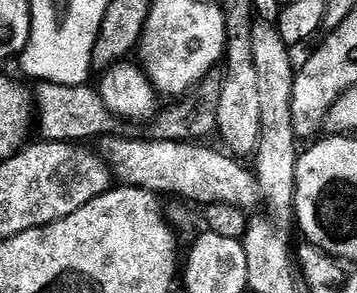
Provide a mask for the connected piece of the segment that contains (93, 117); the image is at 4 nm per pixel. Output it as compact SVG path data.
M44 81L38 82L35 87L33 98L37 127L41 129L44 140L83 143L96 136L98 139L114 136L122 130L120 118L109 111L100 94L88 84L65 85Z

